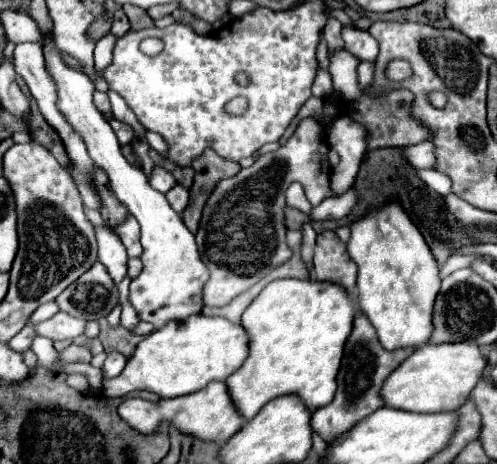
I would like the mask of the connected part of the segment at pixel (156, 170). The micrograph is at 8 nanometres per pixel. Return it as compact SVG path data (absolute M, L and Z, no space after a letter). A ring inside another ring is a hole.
M154 166L152 174L148 178L148 182L152 184L152 188L156 188L158 192L168 192L168 188L172 188L176 184L176 180L172 178L172 174L168 174L164 168Z

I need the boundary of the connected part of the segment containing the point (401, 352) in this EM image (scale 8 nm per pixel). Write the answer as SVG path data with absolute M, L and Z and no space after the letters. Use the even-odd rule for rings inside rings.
M358 312L354 316L354 328L346 340L344 346L344 358L342 358L342 366L338 372L338 390L334 400L324 406L318 408L312 414L312 428L328 442L332 440L332 436L338 436L338 432L344 432L348 428L352 428L352 424L360 422L364 416L372 414L376 408L382 406L378 392L386 380L386 376L398 368L410 354L414 352L414 348L396 348L396 350L386 350L380 340L378 334L374 330L374 326L370 324L370 320Z

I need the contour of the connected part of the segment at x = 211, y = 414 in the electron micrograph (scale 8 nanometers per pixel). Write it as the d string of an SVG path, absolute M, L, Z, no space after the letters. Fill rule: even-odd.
M212 382L196 394L170 398L170 400L160 400L160 402L130 398L130 400L124 400L120 404L118 412L120 412L122 420L126 420L140 434L154 434L162 422L168 422L178 432L182 432L186 436L192 436L192 438L198 438L202 442L226 442L232 434L238 432L238 428L244 422L240 418L240 414L236 412L224 382Z

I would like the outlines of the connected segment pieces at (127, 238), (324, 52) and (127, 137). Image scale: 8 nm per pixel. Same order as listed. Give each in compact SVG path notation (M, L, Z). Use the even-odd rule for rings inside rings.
M128 214L128 218L122 224L114 226L114 232L120 236L130 258L140 256L140 252L142 252L142 246L140 246L140 240L138 240L138 230L140 230L138 220L132 214Z
M321 33L321 39L317 47L316 55L319 67L324 68L324 70L328 70L329 66L328 49L323 33Z
M112 118L112 120L110 120L110 126L114 128L114 132L116 132L116 136L120 138L120 144L122 144L122 146L124 146L124 144L130 144L130 140L134 138L134 130L132 130L128 124Z

